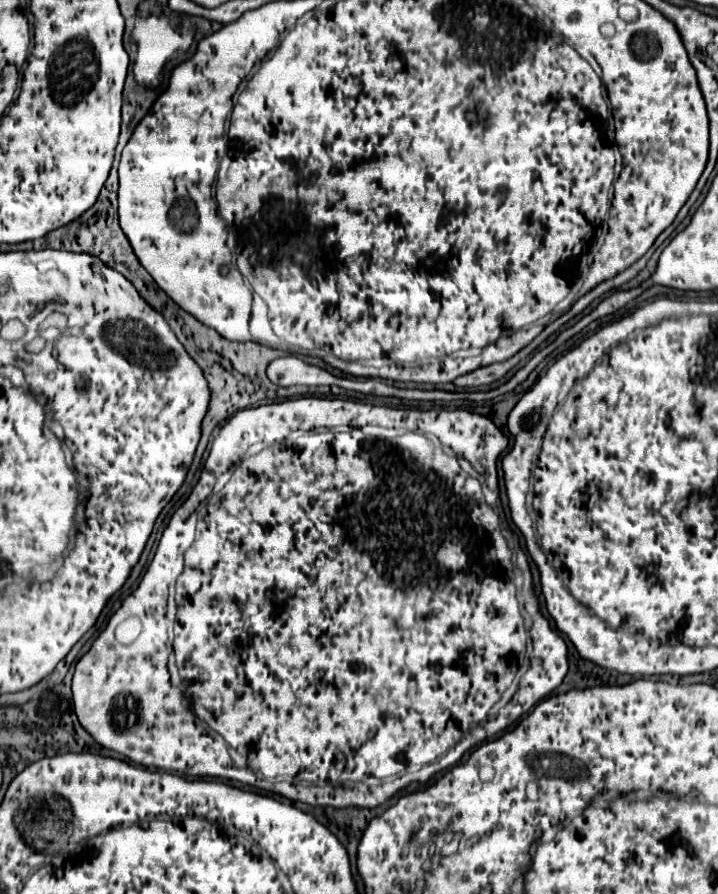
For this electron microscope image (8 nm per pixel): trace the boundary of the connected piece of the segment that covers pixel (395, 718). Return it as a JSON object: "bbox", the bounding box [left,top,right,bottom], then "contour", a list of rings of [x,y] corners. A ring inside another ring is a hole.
{"bbox":[72,397,568,809],"contour":[[[302,397],[286,399],[282,403],[268,403],[260,405],[260,407],[240,409],[238,413],[234,413],[234,417],[220,429],[218,437],[212,441],[210,455],[208,455],[206,465],[202,469],[200,481],[194,487],[192,495],[172,515],[168,527],[162,533],[156,555],[154,555],[150,567],[146,569],[138,589],[130,597],[124,599],[122,607],[110,617],[106,629],[94,641],[92,649],[76,663],[76,671],[72,677],[72,693],[74,693],[74,712],[78,715],[80,725],[102,747],[112,749],[116,753],[122,753],[140,765],[148,765],[150,769],[162,769],[168,773],[176,773],[180,777],[184,777],[184,775],[186,777],[220,777],[224,781],[236,780],[246,783],[246,785],[256,785],[260,789],[268,787],[268,783],[258,779],[254,773],[260,773],[264,779],[284,777],[284,785],[272,785],[270,791],[280,793],[282,797],[288,797],[290,801],[300,801],[300,803],[308,803],[308,805],[330,805],[336,809],[344,809],[344,807],[374,809],[374,807],[380,807],[386,801],[390,801],[396,793],[404,791],[408,785],[412,785],[412,783],[424,785],[434,775],[448,771],[474,745],[504,731],[508,725],[512,725],[516,719],[520,719],[524,713],[528,713],[538,701],[548,697],[564,681],[564,677],[568,673],[566,641],[558,635],[556,629],[552,629],[550,621],[540,611],[540,601],[534,591],[532,573],[530,573],[526,553],[520,547],[514,547],[514,561],[524,577],[520,597],[526,603],[524,609],[534,619],[534,625],[530,627],[530,631],[526,629],[526,621],[522,617],[520,601],[516,595],[516,585],[508,583],[508,577],[514,573],[516,567],[512,561],[512,551],[508,547],[508,541],[500,533],[500,519],[498,519],[496,511],[486,503],[478,479],[472,479],[466,471],[462,471],[458,457],[456,457],[456,453],[462,455],[480,473],[492,473],[492,469],[498,463],[500,453],[506,447],[508,447],[508,437],[490,421],[489,417],[463,408],[451,411],[433,408],[424,411],[417,408],[404,409],[371,405],[338,398]],[[366,425],[378,427],[380,435],[368,437],[362,431],[362,427],[366,427]],[[428,435],[436,435],[438,441],[430,439]],[[254,443],[264,443],[268,447],[264,447],[260,453],[256,453],[252,457],[246,457],[246,451]],[[230,467],[234,467],[230,481],[222,487],[220,493],[214,493],[208,501],[210,503],[208,505],[210,521],[206,521],[206,527],[196,529],[195,510],[212,493],[216,477],[220,473],[228,471]],[[428,483],[430,483],[430,497],[420,497],[420,493],[426,489]],[[171,585],[176,585],[176,605],[178,605],[178,615],[176,615],[178,625],[176,625],[174,645],[169,640],[168,627],[176,623],[170,622],[166,615]],[[128,617],[142,619],[142,633],[130,645],[124,645],[116,639],[114,631]],[[528,633],[530,633],[532,645],[534,645],[534,653],[530,657],[530,669],[522,677],[520,687],[514,693],[512,701],[506,707],[502,707],[494,719],[486,719],[488,711],[502,699],[502,693],[510,687],[506,673],[512,665],[518,663],[518,653],[526,651],[524,645],[526,645]],[[172,647],[176,653],[176,667],[180,671],[184,691],[170,683],[168,659],[173,653]],[[460,741],[466,741],[464,749],[456,747],[456,745],[460,745]],[[226,747],[236,749],[246,759],[248,767],[234,769]],[[366,779],[372,779],[372,787],[368,784],[365,787],[352,787],[356,783],[364,783]]]}

